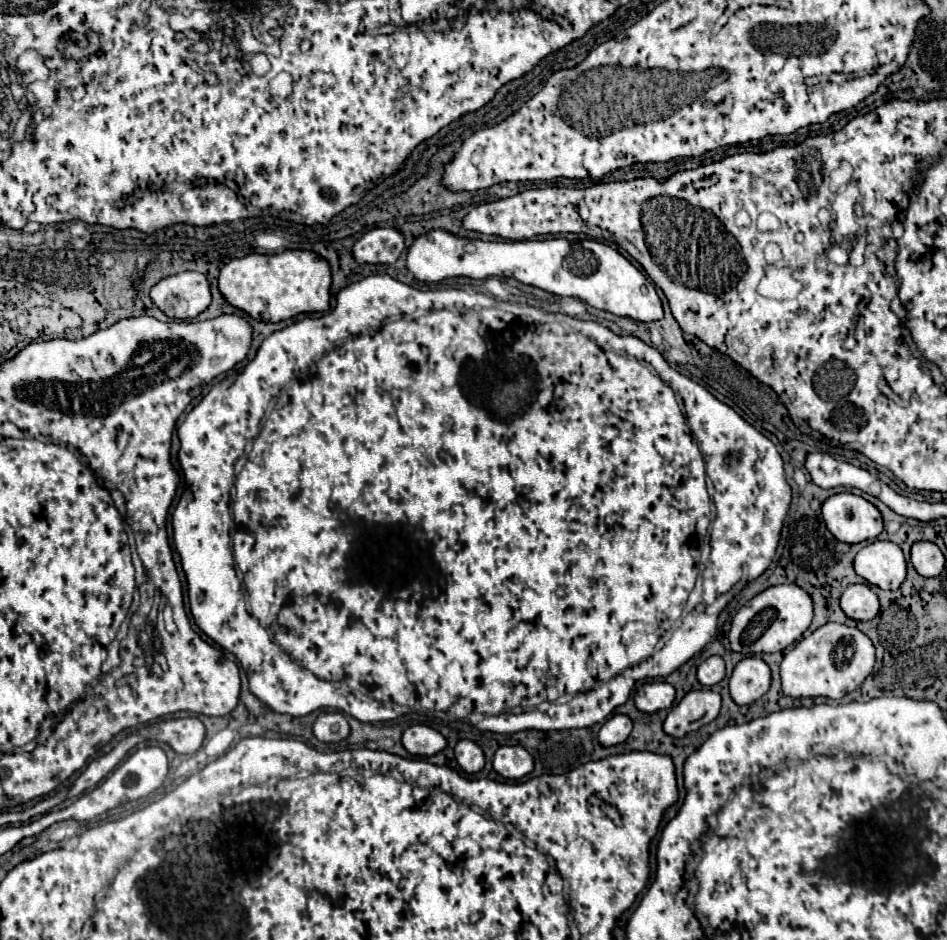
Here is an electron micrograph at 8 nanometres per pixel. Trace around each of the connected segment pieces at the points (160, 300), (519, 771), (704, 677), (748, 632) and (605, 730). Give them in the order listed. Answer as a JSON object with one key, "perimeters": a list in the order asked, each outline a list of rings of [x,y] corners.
{"perimeters":[[[[180,272],[150,290],[152,302],[172,320],[192,320],[210,306],[210,286],[200,272]]],[[[500,746],[492,764],[494,770],[506,780],[520,780],[534,770],[534,760],[524,746]]],[[[710,656],[708,660],[704,660],[700,666],[698,666],[698,674],[696,674],[696,678],[698,678],[698,682],[702,684],[702,686],[714,686],[714,684],[718,684],[722,678],[724,678],[724,660],[720,658],[720,656]]],[[[792,584],[770,586],[762,594],[754,596],[748,604],[744,604],[732,618],[732,626],[728,632],[730,648],[740,654],[782,652],[806,632],[810,622],[812,622],[812,600],[804,590]]],[[[614,714],[598,732],[598,740],[602,746],[622,744],[632,732],[632,720],[626,714]]]]}

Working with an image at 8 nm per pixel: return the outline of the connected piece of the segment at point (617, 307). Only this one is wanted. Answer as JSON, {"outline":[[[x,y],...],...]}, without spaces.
{"outline":[[[432,230],[426,236],[414,240],[408,248],[406,268],[422,282],[440,282],[444,278],[516,278],[522,284],[530,284],[548,290],[558,296],[574,296],[592,308],[612,312],[616,316],[628,316],[640,322],[662,320],[664,310],[658,292],[650,278],[646,278],[636,266],[630,264],[618,250],[598,240],[568,242],[566,238],[548,240],[520,240],[520,242],[482,242],[466,240],[444,230]]]}

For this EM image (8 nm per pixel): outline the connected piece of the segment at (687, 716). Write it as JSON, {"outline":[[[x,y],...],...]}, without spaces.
{"outline":[[[690,690],[666,716],[664,732],[682,738],[712,722],[720,712],[720,694],[712,690]]]}

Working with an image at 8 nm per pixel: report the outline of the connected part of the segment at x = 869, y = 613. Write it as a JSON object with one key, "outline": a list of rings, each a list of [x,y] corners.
{"outline":[[[864,584],[848,586],[840,598],[840,606],[848,618],[858,622],[872,620],[880,610],[878,596]]]}

